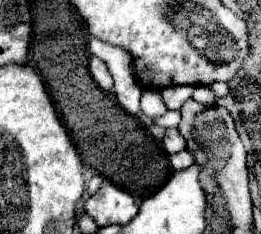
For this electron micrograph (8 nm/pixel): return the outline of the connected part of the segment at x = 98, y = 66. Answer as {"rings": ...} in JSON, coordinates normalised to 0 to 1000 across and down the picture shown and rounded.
{"rings":[[[375,244],[345,252],[345,312],[352,312],[360,346],[383,363],[383,380],[398,380],[398,389],[437,380],[429,321],[421,321],[421,303],[414,303],[414,286],[406,286],[406,269],[391,252],[375,252]]]}

